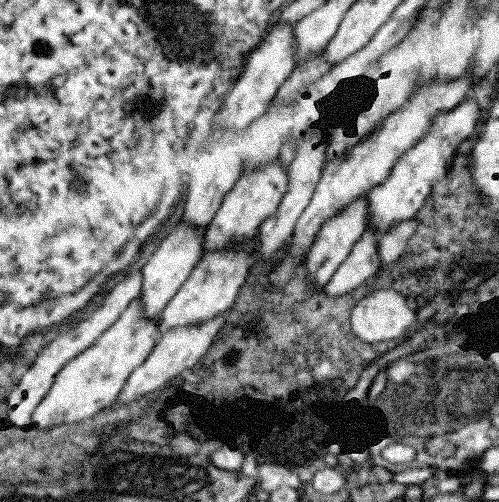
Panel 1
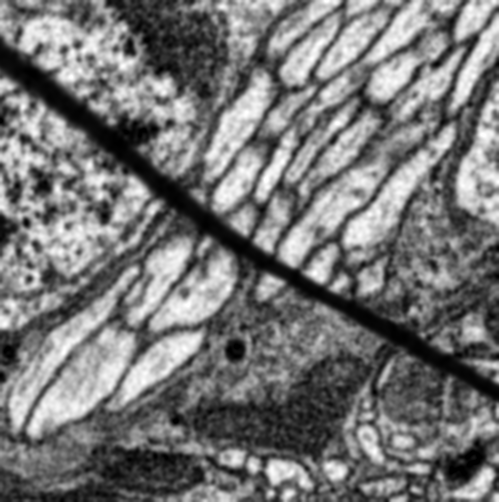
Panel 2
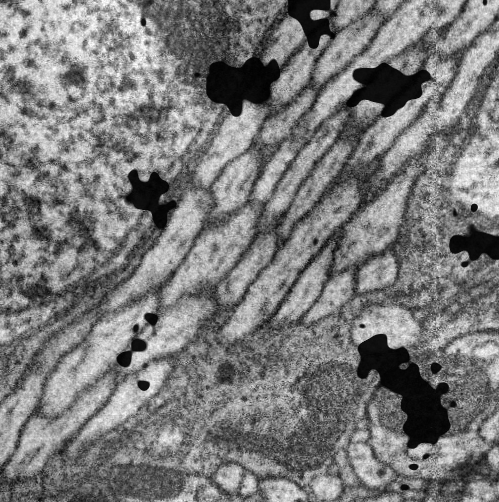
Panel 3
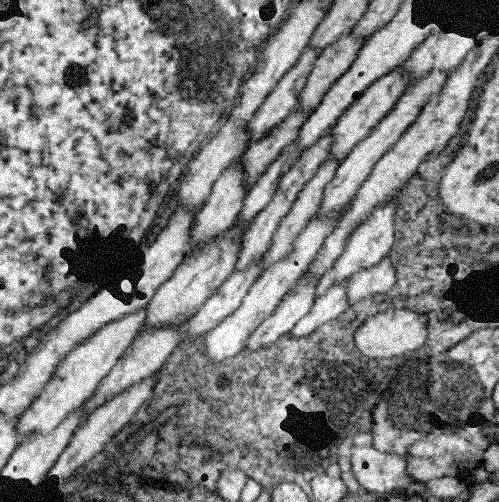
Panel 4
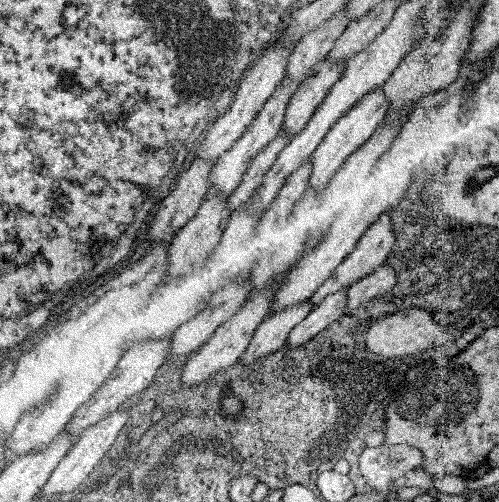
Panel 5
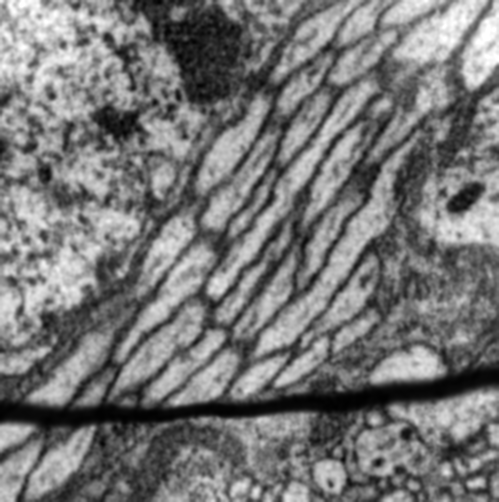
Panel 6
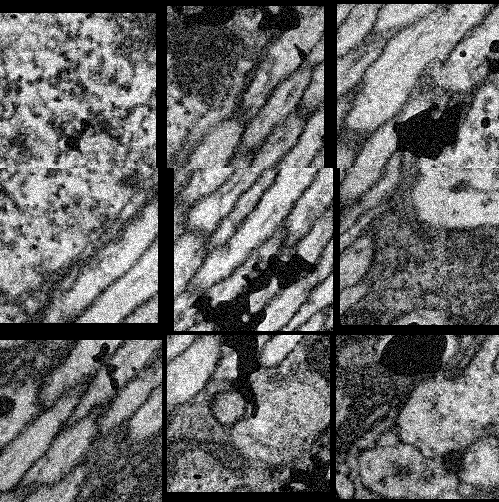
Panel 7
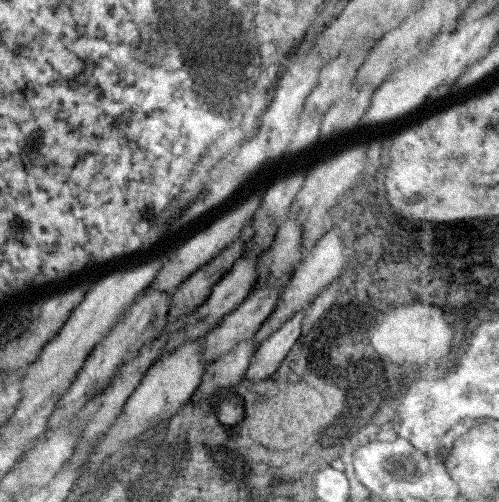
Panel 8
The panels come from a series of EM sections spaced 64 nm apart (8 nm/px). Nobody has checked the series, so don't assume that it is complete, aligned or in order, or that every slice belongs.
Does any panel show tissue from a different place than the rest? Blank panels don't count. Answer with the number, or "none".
none

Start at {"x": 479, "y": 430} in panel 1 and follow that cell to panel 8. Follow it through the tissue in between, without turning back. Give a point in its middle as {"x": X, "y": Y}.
{"x": 487, "y": 385}

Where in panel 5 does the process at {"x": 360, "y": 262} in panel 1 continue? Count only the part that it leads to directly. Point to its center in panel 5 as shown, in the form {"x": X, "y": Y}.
{"x": 333, "y": 307}

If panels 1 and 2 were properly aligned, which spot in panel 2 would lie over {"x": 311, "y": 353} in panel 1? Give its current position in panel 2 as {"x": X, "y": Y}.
{"x": 316, "y": 338}

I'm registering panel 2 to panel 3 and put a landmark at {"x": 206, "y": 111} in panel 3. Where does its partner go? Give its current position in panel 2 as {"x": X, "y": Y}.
{"x": 193, "y": 131}

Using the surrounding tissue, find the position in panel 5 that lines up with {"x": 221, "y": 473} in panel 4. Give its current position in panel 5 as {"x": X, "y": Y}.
{"x": 227, "y": 469}

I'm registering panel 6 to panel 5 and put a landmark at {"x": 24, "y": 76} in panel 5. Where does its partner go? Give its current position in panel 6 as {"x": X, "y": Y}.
{"x": 30, "y": 80}

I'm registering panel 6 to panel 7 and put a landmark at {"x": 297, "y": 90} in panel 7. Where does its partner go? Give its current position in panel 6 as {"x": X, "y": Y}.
{"x": 307, "y": 96}

